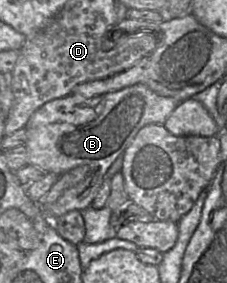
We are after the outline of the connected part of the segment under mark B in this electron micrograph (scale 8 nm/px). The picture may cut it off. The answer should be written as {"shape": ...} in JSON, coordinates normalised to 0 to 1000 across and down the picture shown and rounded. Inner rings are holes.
{"shape":[[[595,297],[414,343],[313,329],[198,364],[145,399],[106,449],[123,583],[256,622],[357,583],[396,594],[383,622],[282,675],[251,710],[185,724],[207,767],[247,774],[304,746],[366,746],[396,731],[480,590],[581,505],[608,463],[661,438],[722,442],[789,364],[687,332],[634,297]]]}

